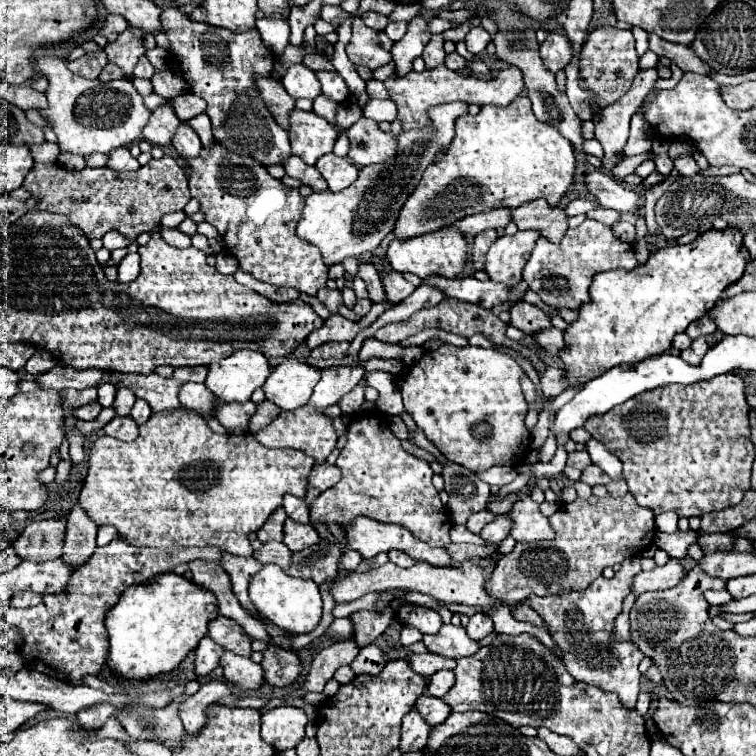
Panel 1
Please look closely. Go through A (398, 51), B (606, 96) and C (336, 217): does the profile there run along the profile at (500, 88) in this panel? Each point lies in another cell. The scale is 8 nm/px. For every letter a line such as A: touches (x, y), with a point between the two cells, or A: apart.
A: touches (403, 75)
B: apart
C: touches (432, 118)

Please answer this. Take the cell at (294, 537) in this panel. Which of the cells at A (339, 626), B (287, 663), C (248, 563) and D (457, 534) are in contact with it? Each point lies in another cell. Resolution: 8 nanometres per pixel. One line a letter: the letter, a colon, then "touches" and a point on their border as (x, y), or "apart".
A: apart
B: apart
C: apart
D: apart

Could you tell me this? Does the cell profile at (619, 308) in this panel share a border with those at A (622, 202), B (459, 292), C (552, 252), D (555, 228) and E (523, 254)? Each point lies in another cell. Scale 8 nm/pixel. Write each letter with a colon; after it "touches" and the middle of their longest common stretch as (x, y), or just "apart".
A: apart
B: apart
C: touches (602, 272)
D: apart
E: apart

